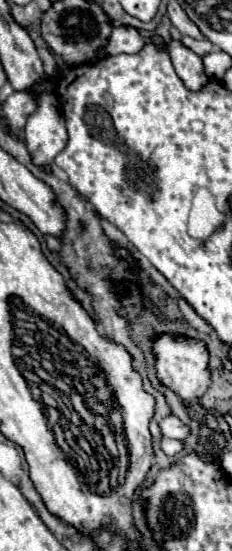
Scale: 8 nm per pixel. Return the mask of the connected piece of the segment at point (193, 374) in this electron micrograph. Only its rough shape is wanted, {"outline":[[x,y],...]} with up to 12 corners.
{"outline":[[160,336],[158,378],[200,414],[210,384],[204,342]]}

